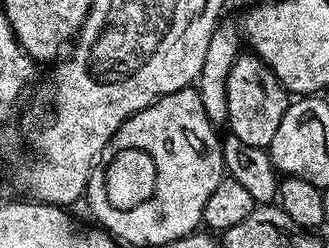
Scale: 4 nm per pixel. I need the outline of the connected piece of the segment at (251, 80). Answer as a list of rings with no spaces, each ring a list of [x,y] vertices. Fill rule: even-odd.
[[[240,54],[229,70],[229,110],[227,111],[227,124],[230,135],[241,138],[245,146],[257,146],[270,149],[273,134],[277,134],[277,126],[285,114],[289,103],[289,93],[265,66],[260,56],[254,54]]]

